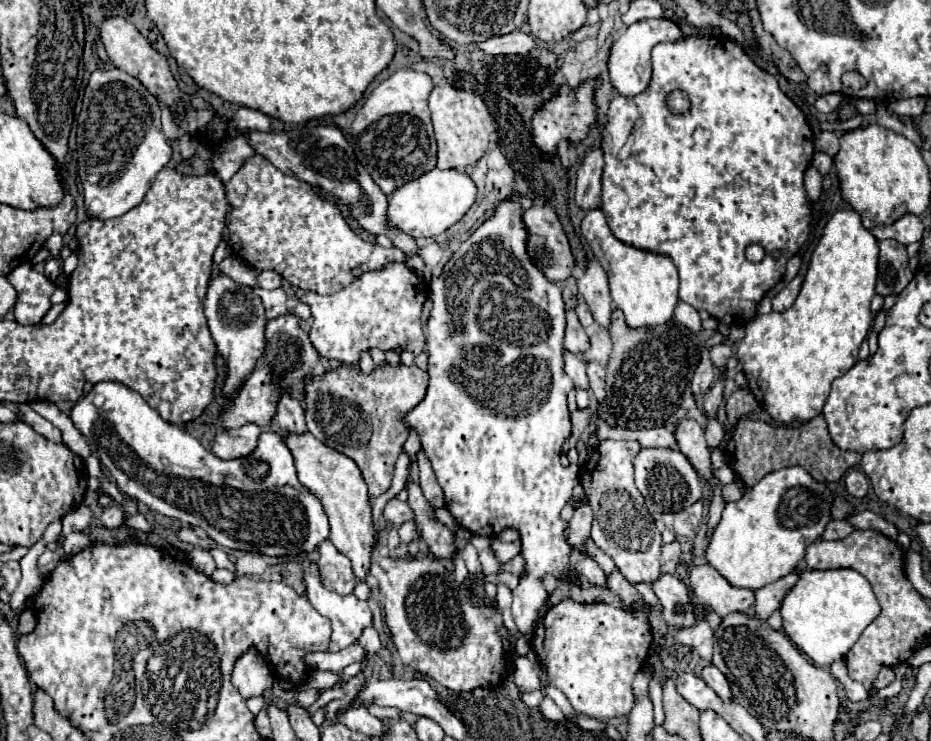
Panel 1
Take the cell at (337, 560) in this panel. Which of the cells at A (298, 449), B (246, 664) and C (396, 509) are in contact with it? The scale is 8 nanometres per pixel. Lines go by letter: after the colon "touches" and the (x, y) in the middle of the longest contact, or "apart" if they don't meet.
A: touches (346, 556)
B: apart
C: apart

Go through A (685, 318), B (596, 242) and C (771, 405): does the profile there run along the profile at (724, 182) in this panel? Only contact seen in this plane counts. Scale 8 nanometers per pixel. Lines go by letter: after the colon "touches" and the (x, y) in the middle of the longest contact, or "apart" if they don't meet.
A: touches (689, 305)
B: touches (644, 250)
C: touches (750, 319)

